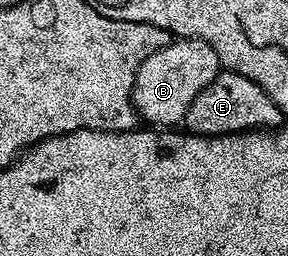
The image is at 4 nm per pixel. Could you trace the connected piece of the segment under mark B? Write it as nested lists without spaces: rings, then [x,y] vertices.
[[[175,39],[170,45],[149,55],[137,71],[137,79],[131,92],[131,101],[135,104],[136,114],[143,117],[151,127],[175,127],[182,122],[189,103],[201,95],[209,83],[221,71],[219,56],[209,43],[198,39]]]

